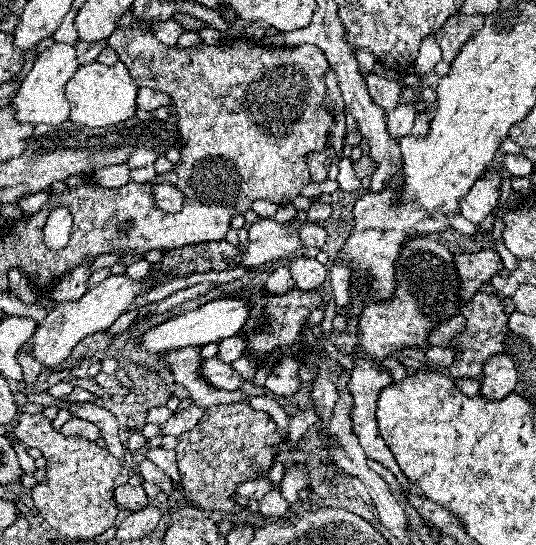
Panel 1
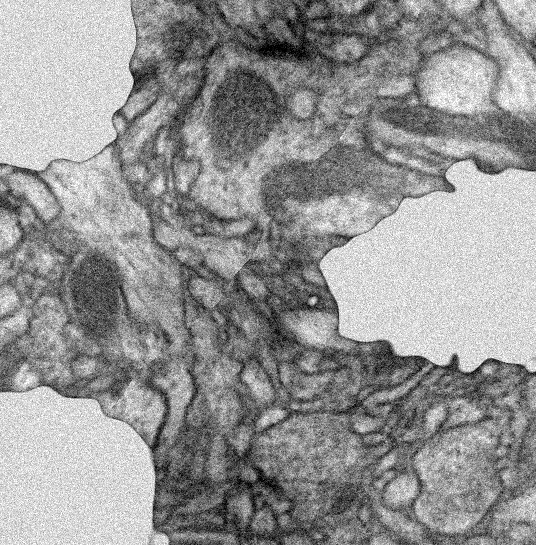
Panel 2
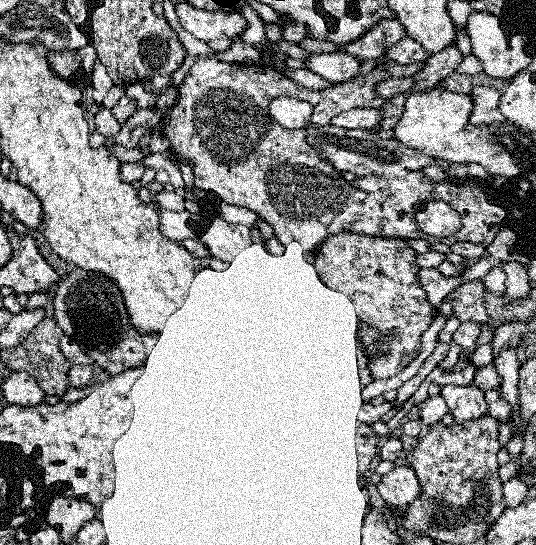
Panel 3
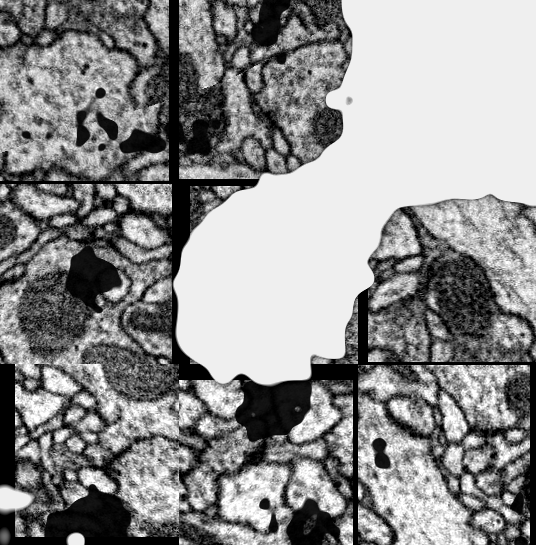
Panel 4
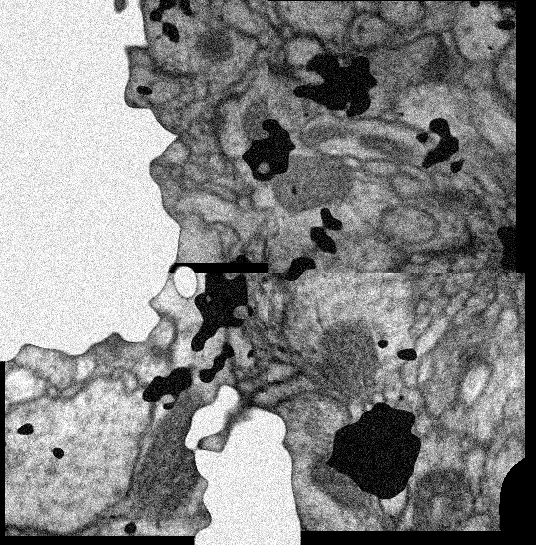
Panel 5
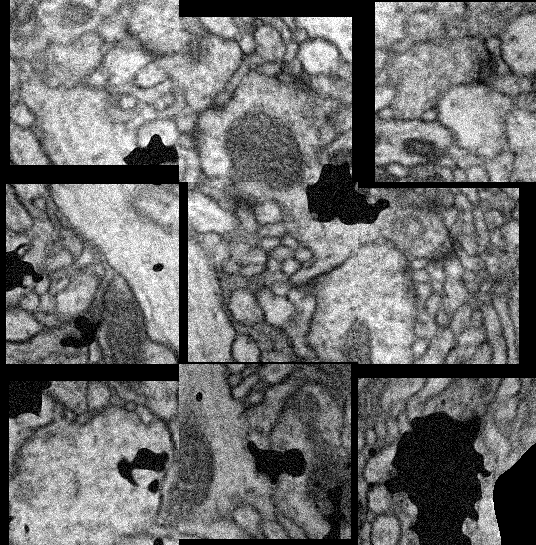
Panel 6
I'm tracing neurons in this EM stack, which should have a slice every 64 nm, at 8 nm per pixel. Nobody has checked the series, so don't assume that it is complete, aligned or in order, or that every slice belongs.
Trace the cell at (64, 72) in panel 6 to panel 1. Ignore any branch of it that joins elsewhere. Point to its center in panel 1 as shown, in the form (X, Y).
(458, 29)

